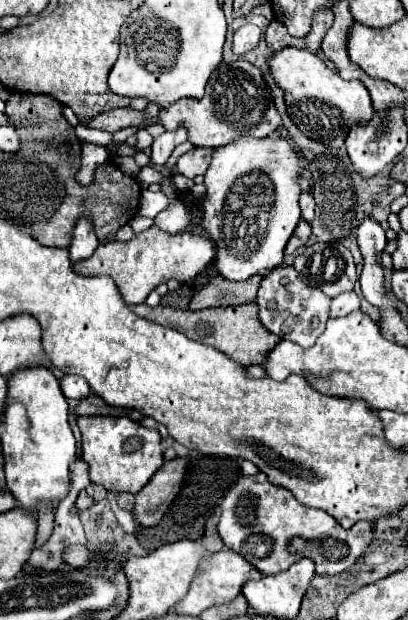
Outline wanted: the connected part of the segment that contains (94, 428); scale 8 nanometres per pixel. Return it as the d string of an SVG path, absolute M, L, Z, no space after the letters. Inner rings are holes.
M79 416L77 426L83 436L83 460L89 464L91 482L116 493L136 494L163 464L161 436L129 418Z

